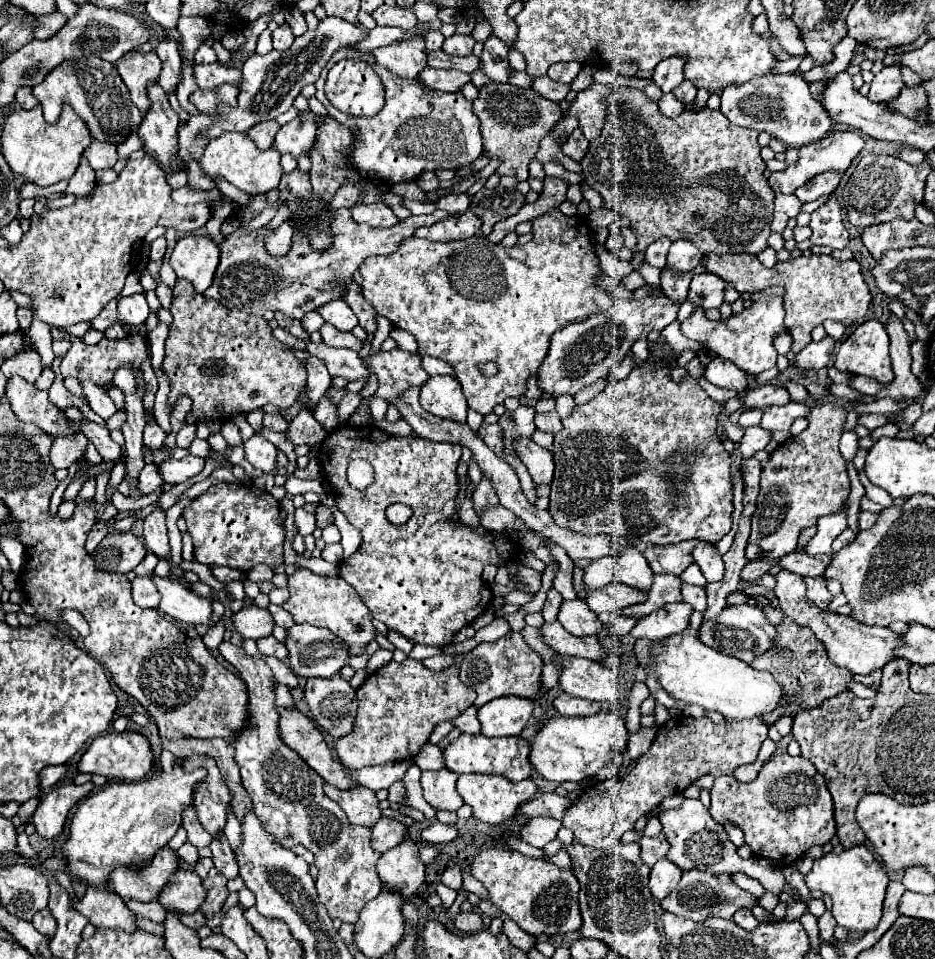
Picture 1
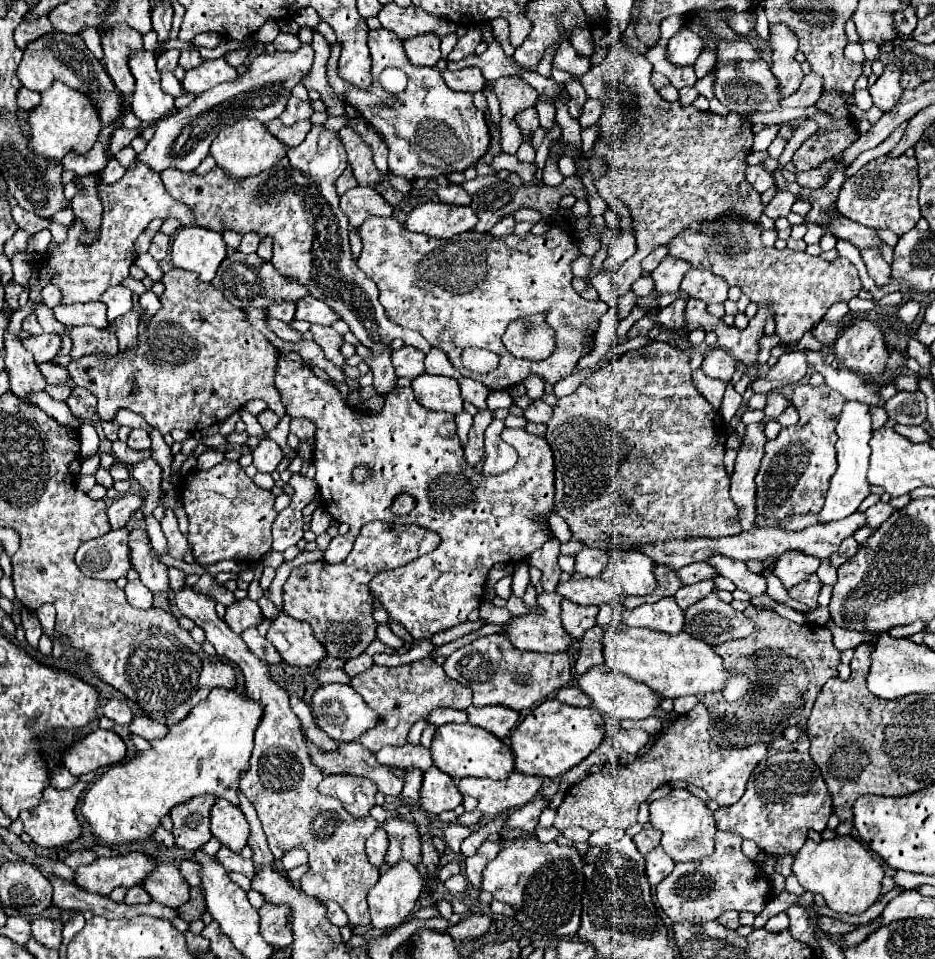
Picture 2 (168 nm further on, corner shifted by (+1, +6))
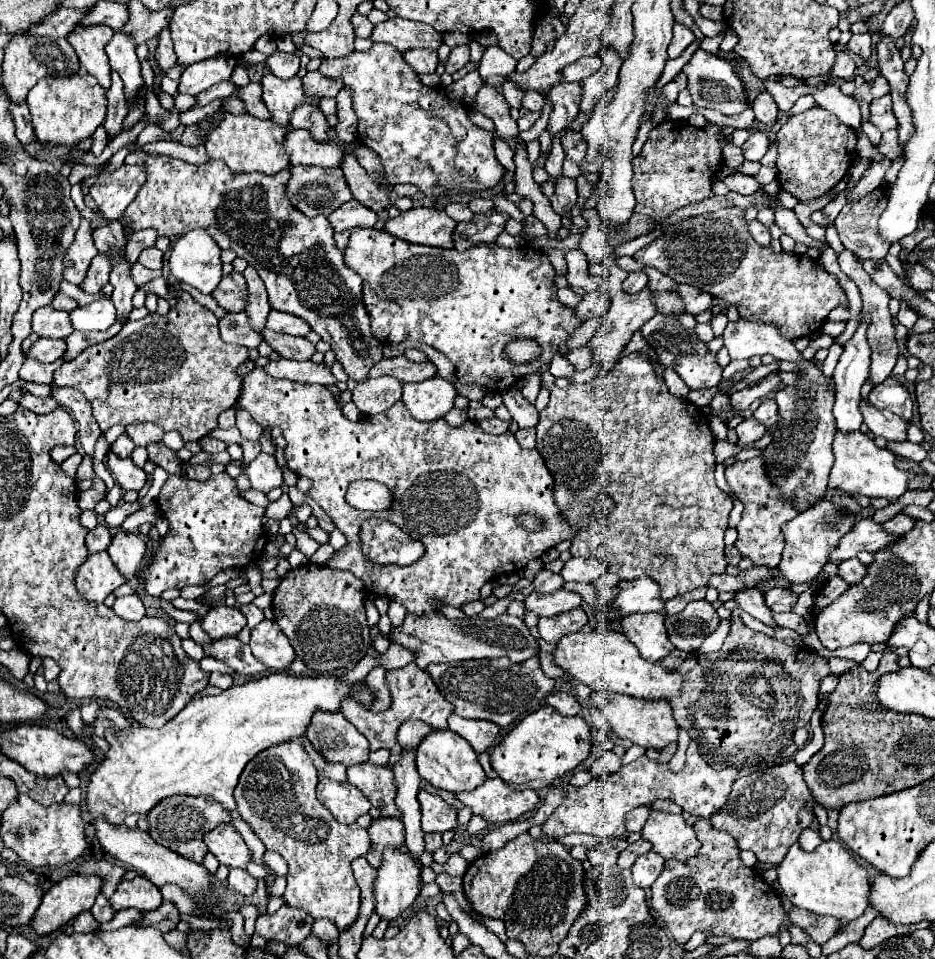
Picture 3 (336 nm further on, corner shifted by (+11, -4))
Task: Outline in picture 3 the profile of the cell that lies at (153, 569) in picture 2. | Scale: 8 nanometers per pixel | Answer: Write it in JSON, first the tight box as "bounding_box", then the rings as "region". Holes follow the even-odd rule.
{"bounding_box":[108,528,146,578],"region":[[[124,528],[112,536],[108,554],[124,578],[138,576],[138,572],[146,566],[144,538],[136,532],[126,532]]]}

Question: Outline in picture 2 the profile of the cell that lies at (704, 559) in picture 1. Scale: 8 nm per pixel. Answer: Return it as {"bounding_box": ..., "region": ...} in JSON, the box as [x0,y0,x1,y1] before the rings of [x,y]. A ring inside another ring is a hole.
{"bounding_box":[706,554,766,596],"region":[[[714,554],[714,556],[706,558],[706,562],[720,576],[730,578],[736,584],[736,588],[750,592],[750,596],[756,596],[756,594],[766,592],[766,578],[762,574],[750,572],[744,562],[734,560],[734,558],[728,558],[728,556],[722,556],[722,554]]]}

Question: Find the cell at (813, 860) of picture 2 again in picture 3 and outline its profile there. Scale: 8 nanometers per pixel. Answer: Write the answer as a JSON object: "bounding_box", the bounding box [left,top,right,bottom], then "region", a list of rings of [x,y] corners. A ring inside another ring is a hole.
{"bounding_box":[778,840,870,922],"region":[[[838,840],[822,842],[816,850],[806,852],[800,844],[792,844],[786,858],[778,864],[778,884],[788,900],[814,914],[834,916],[840,922],[852,922],[866,910],[866,896],[870,894],[868,872],[860,866],[856,856]]]}

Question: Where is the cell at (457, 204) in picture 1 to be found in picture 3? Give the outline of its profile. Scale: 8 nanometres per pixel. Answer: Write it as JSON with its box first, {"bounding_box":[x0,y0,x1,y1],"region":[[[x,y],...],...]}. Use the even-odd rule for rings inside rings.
{"bounding_box":[446,202,474,222],"region":[[[452,202],[452,204],[448,204],[446,212],[456,222],[472,222],[472,218],[474,218],[474,212],[464,202]]]}

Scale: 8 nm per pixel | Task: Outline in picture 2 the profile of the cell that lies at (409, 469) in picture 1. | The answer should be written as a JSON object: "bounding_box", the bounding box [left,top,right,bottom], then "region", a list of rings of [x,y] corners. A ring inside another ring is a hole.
{"bounding_box":[276,356,554,640],"region":[[[280,356],[278,372],[276,372],[276,388],[280,390],[282,404],[286,406],[286,412],[296,416],[306,416],[314,420],[316,424],[316,442],[314,442],[314,466],[316,466],[316,484],[320,488],[320,500],[326,508],[326,512],[336,522],[346,522],[350,526],[350,532],[346,536],[336,536],[326,554],[324,560],[330,564],[340,564],[350,554],[356,536],[360,534],[360,528],[368,522],[382,520],[382,522],[394,522],[396,516],[390,512],[392,500],[400,494],[410,494],[416,500],[416,508],[402,518],[400,524],[416,524],[426,530],[440,534],[440,546],[396,570],[380,572],[370,582],[370,594],[376,602],[380,602],[388,616],[396,620],[400,626],[408,630],[408,634],[414,640],[432,640],[434,634],[450,630],[458,624],[464,624],[468,620],[468,614],[476,610],[484,596],[484,584],[490,568],[496,562],[522,562],[532,554],[532,550],[538,550],[546,538],[546,528],[542,524],[534,524],[534,516],[546,516],[552,510],[554,504],[554,458],[548,442],[542,436],[528,434],[522,428],[504,428],[502,440],[508,442],[514,450],[518,450],[518,462],[514,468],[510,468],[504,474],[486,478],[482,474],[476,474],[474,468],[466,464],[464,450],[456,436],[456,422],[452,414],[444,412],[432,412],[420,406],[414,398],[412,388],[400,388],[386,396],[386,404],[378,414],[366,414],[360,410],[350,408],[342,398],[340,392],[314,376],[310,366],[300,366],[292,360],[286,360]],[[358,464],[366,464],[374,470],[372,480],[358,484],[352,480],[352,470]],[[456,480],[464,480],[462,488],[454,488]]]}

